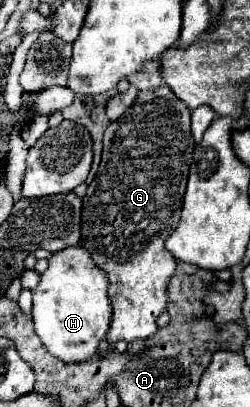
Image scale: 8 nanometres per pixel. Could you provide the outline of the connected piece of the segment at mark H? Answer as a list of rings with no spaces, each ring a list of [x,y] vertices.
[[[71,246],[49,256],[49,268],[33,290],[33,322],[37,336],[55,358],[83,362],[95,354],[111,326],[113,308],[107,288],[107,274],[91,260],[91,254],[83,246]]]

